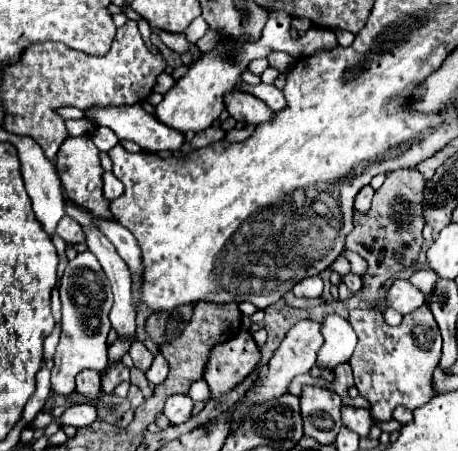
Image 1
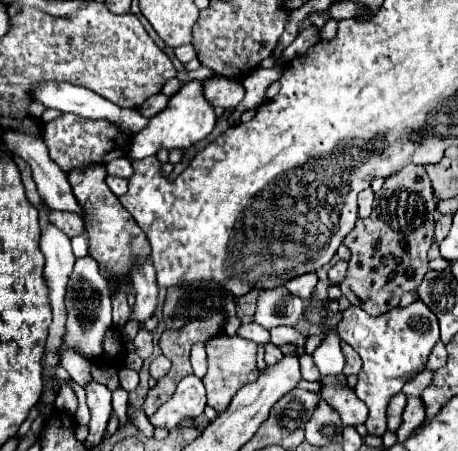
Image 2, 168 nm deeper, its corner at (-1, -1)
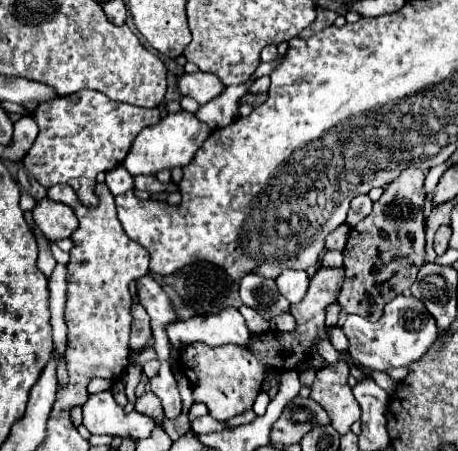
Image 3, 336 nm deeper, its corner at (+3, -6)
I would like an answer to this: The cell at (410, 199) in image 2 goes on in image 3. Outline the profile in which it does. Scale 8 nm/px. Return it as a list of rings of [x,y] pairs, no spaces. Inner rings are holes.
[[[409,166],[399,174],[373,204],[373,210],[349,232],[345,256],[345,282],[339,294],[339,306],[347,314],[359,314],[377,322],[383,308],[397,294],[405,292],[417,278],[417,270],[425,258],[425,218],[423,218],[423,192],[425,174]]]

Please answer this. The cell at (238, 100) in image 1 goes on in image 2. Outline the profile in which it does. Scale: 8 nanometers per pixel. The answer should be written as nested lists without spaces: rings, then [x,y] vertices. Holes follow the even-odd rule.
[[[213,77],[213,79],[207,79],[203,85],[205,85],[205,99],[213,107],[233,109],[245,97],[245,87],[233,79]]]

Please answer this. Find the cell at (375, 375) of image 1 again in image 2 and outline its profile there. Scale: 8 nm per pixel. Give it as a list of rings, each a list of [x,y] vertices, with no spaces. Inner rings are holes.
[[[415,301],[405,309],[391,309],[385,315],[371,317],[359,307],[349,307],[343,313],[343,319],[337,325],[341,339],[351,345],[359,357],[363,359],[363,367],[359,371],[359,381],[355,385],[355,395],[369,407],[367,431],[371,435],[383,435],[387,431],[387,405],[393,395],[401,393],[403,385],[411,381],[417,373],[425,369],[425,363],[439,341],[439,325],[437,317],[429,311],[423,301]]]

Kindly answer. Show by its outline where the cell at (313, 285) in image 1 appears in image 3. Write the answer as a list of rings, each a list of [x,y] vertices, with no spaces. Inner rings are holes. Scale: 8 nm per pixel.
[[[285,268],[281,272],[281,276],[277,276],[277,288],[279,292],[291,302],[301,302],[303,296],[307,294],[307,288],[309,288],[309,276],[307,272],[301,272],[301,270],[289,270]]]

